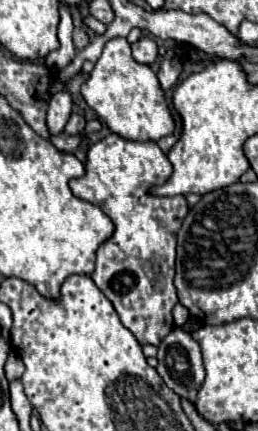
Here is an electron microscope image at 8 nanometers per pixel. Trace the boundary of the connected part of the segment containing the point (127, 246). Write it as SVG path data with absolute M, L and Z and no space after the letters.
M108 135L94 143L88 149L86 159L86 173L80 179L70 181L70 189L78 199L84 199L88 203L94 203L98 207L104 207L102 211L112 219L114 223L114 235L98 249L96 253L96 269L92 273L92 281L96 287L112 301L122 325L134 333L138 343L144 345L160 345L162 339L172 331L172 307L178 303L176 287L174 287L174 257L176 257L176 233L188 213L188 201L184 195L178 197L158 197L148 193L156 185L164 185L172 175L172 165L162 153L162 149L148 141L148 143L136 143L126 141L118 135Z

